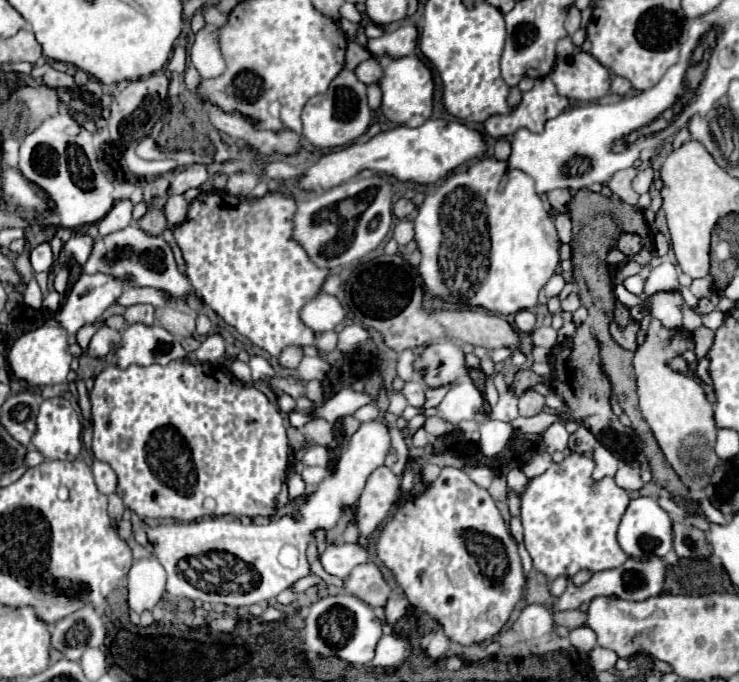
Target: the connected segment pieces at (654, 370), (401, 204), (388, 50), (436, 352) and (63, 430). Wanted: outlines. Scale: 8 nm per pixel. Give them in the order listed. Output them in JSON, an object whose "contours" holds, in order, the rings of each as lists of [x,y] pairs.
{"contours":[[[[651,319],[649,327],[647,327],[645,341],[635,351],[635,361],[633,363],[635,363],[637,391],[639,391],[639,409],[641,409],[643,417],[645,417],[645,421],[649,423],[661,451],[665,453],[667,463],[675,469],[675,473],[681,477],[681,481],[695,493],[695,491],[701,491],[701,489],[705,489],[709,485],[709,479],[711,479],[713,469],[719,463],[719,459],[717,459],[717,455],[713,451],[715,435],[717,435],[717,427],[715,427],[715,419],[713,419],[713,413],[715,413],[713,403],[707,401],[707,395],[705,395],[703,387],[699,385],[699,381],[695,377],[685,375],[681,371],[675,371],[669,365],[669,361],[673,357],[679,357],[685,351],[693,351],[693,349],[695,349],[695,343],[689,339],[685,329],[669,329],[669,327],[663,327],[659,319]]],[[[399,199],[395,205],[393,205],[393,213],[399,217],[399,219],[405,219],[407,215],[411,215],[415,211],[415,203],[409,201],[409,199]]],[[[407,23],[401,25],[397,29],[393,29],[393,33],[385,33],[379,39],[367,39],[365,49],[371,55],[391,55],[391,57],[405,57],[405,55],[413,55],[417,49],[417,39],[419,39],[419,31],[415,25]]],[[[451,341],[427,345],[415,365],[421,365],[421,369],[427,369],[427,375],[425,375],[427,387],[457,383],[461,377],[467,375],[463,351],[459,345]]],[[[51,397],[41,403],[37,415],[37,433],[31,443],[45,459],[73,461],[81,451],[81,421],[65,397]]]]}

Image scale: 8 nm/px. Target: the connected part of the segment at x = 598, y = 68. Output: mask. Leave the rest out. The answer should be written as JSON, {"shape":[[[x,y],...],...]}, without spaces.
{"shape":[[[579,51],[567,59],[557,59],[549,77],[559,95],[577,101],[595,101],[607,95],[611,85],[609,71],[585,51]]]}

